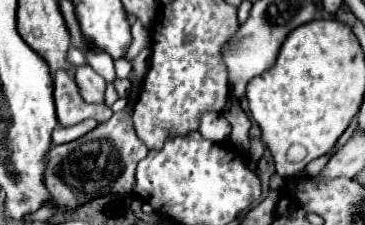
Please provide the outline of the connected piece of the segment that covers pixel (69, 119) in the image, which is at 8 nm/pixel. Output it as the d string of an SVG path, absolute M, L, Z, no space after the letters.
M59 69L53 75L55 83L55 107L57 107L57 119L63 127L77 125L85 119L95 121L107 121L113 111L107 105L89 105L85 99L81 99L79 87L69 71Z

